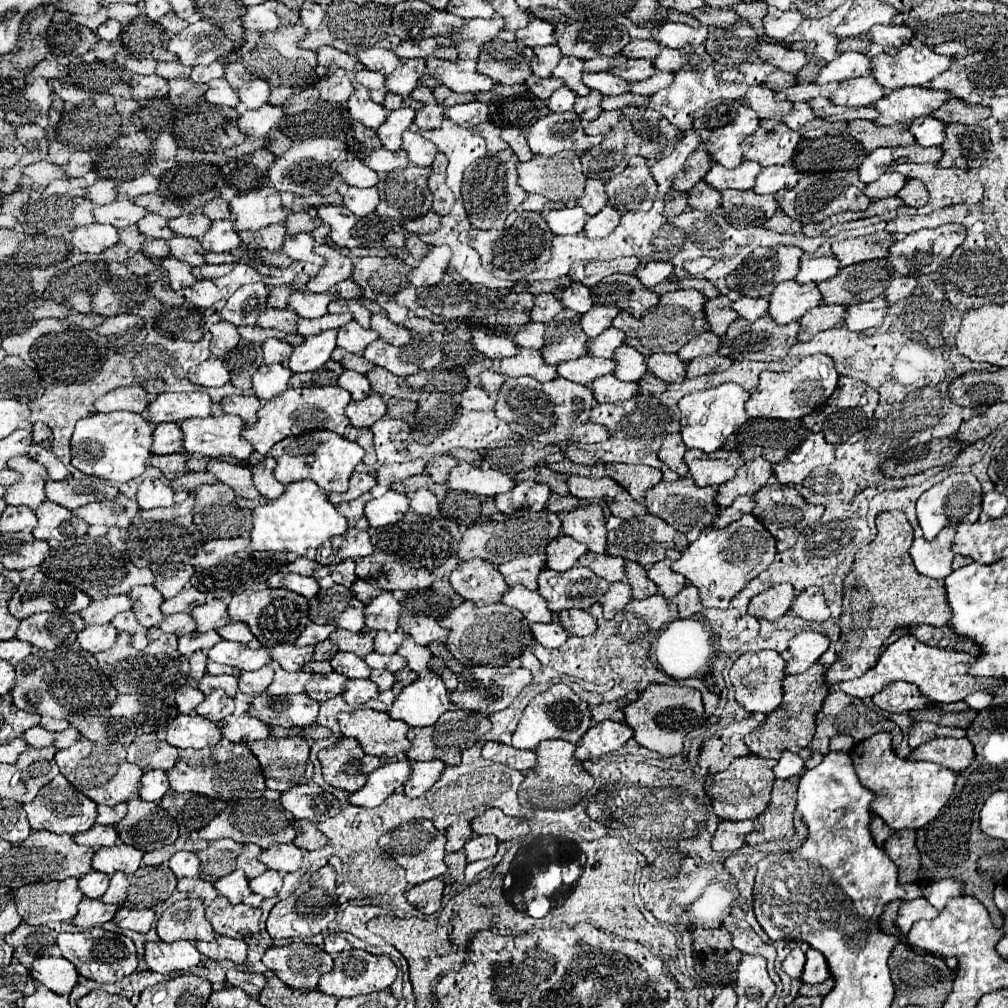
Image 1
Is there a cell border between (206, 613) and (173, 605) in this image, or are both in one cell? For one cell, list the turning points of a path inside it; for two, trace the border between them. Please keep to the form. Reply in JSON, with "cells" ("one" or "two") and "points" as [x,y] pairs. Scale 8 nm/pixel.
{"cells":"two","points":[[190,613],[191,610],[195,608],[195,606],[200,606],[201,604],[204,604],[207,600]]}

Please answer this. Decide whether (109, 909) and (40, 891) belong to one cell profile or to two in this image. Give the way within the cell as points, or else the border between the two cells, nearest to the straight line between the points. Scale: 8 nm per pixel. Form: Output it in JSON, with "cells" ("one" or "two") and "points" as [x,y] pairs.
{"cells":"two","points":[[70,921],[77,915],[79,902],[81,902],[81,900],[83,900],[84,897]]}

